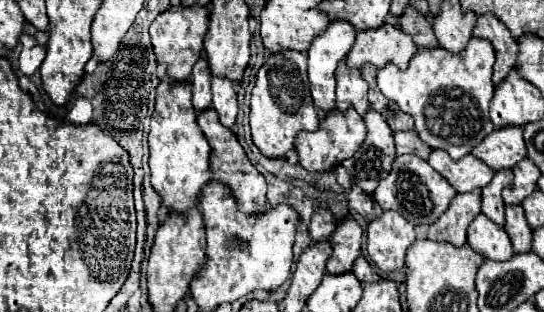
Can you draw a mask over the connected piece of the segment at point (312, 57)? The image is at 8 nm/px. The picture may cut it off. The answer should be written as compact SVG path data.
M332 20L326 28L326 32L322 32L320 36L316 36L308 48L308 80L310 80L310 94L314 98L314 104L322 110L322 112L330 112L336 108L336 80L334 80L334 72L336 66L340 64L340 60L346 58L346 54L350 52L352 44L354 44L354 36L356 36L356 28L352 28L352 24L346 24L346 20Z

